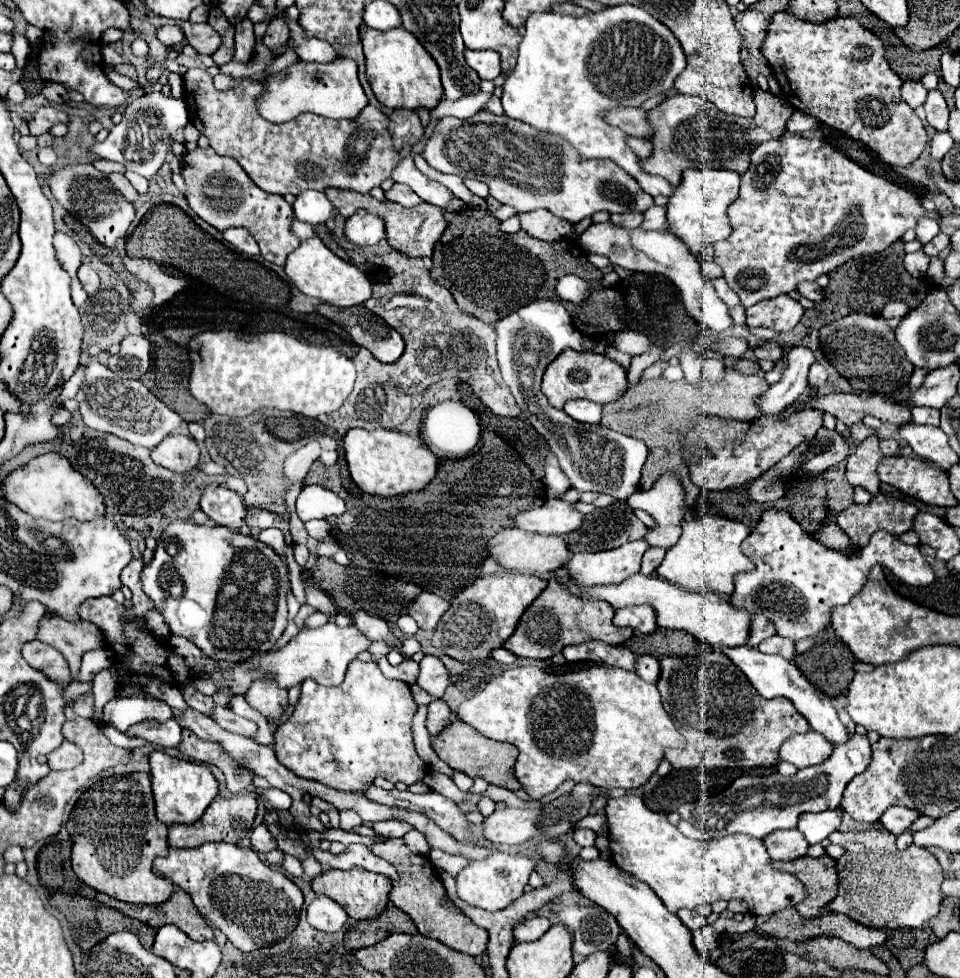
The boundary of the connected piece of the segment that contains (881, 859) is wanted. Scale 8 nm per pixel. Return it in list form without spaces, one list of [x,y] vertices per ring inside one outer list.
[[[878,830],[830,834],[828,840],[842,844],[846,854],[838,858],[838,896],[824,910],[842,912],[870,928],[920,928],[938,914],[942,902],[942,870],[936,856],[926,848],[912,844],[906,850],[898,850],[894,834]]]

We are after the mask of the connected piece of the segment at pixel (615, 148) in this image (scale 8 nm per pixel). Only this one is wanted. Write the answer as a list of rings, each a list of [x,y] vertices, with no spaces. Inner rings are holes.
[[[612,6],[604,12],[590,12],[588,16],[580,18],[556,12],[532,14],[526,22],[526,34],[518,46],[518,64],[502,86],[502,106],[508,118],[526,122],[536,130],[564,138],[582,160],[612,160],[624,172],[628,172],[650,196],[672,196],[672,184],[642,170],[638,156],[626,144],[628,134],[608,124],[604,114],[620,106],[638,108],[650,96],[668,92],[684,68],[686,54],[674,32],[640,6]]]

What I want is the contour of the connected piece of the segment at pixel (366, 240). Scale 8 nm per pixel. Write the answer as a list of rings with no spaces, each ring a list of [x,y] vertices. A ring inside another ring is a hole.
[[[360,210],[346,220],[344,234],[356,246],[374,246],[386,236],[382,218],[368,214],[366,210]]]

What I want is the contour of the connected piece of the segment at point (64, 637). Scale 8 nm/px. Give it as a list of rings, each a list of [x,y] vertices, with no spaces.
[[[50,614],[42,618],[36,638],[56,648],[66,658],[72,674],[76,674],[76,670],[80,668],[82,656],[86,652],[104,646],[104,636],[94,624],[84,620],[70,624],[70,622],[64,622],[64,618],[50,616]]]

